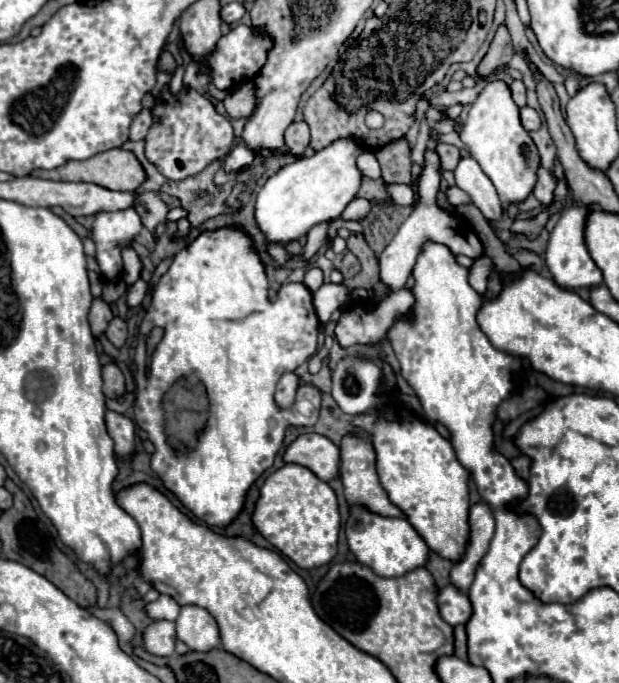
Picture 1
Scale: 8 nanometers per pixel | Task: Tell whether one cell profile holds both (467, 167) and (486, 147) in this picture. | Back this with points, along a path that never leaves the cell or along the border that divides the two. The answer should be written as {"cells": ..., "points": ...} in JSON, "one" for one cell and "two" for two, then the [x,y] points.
{"cells":"two","points":[[470,156],[480,164],[484,174],[494,184],[495,191],[499,196],[499,203],[502,203],[505,213]]}

